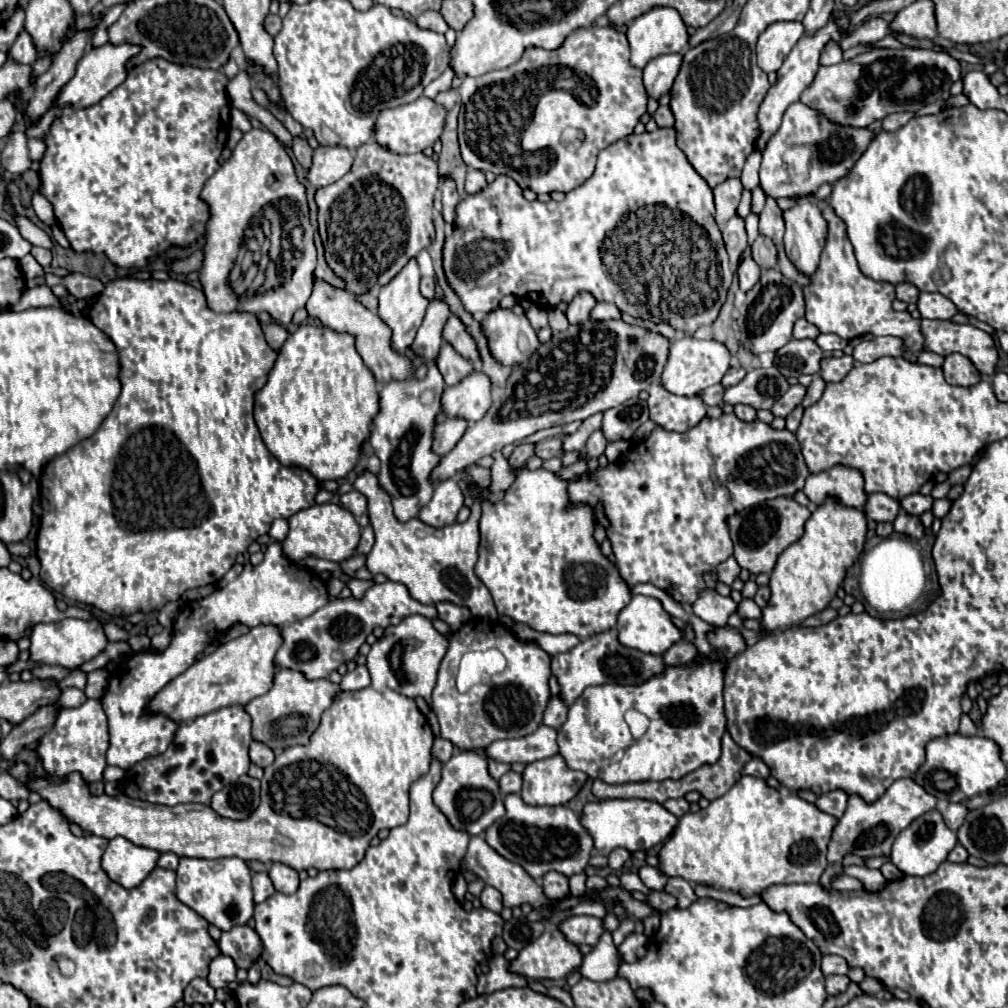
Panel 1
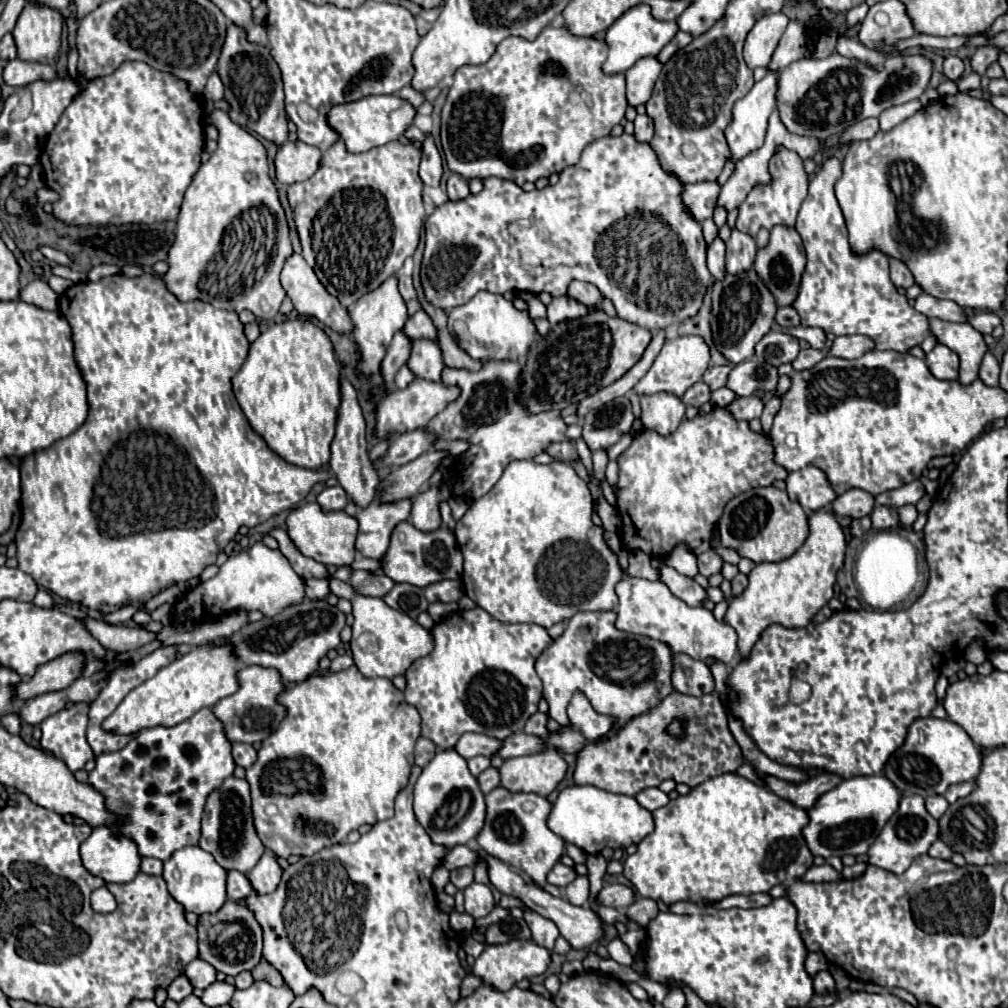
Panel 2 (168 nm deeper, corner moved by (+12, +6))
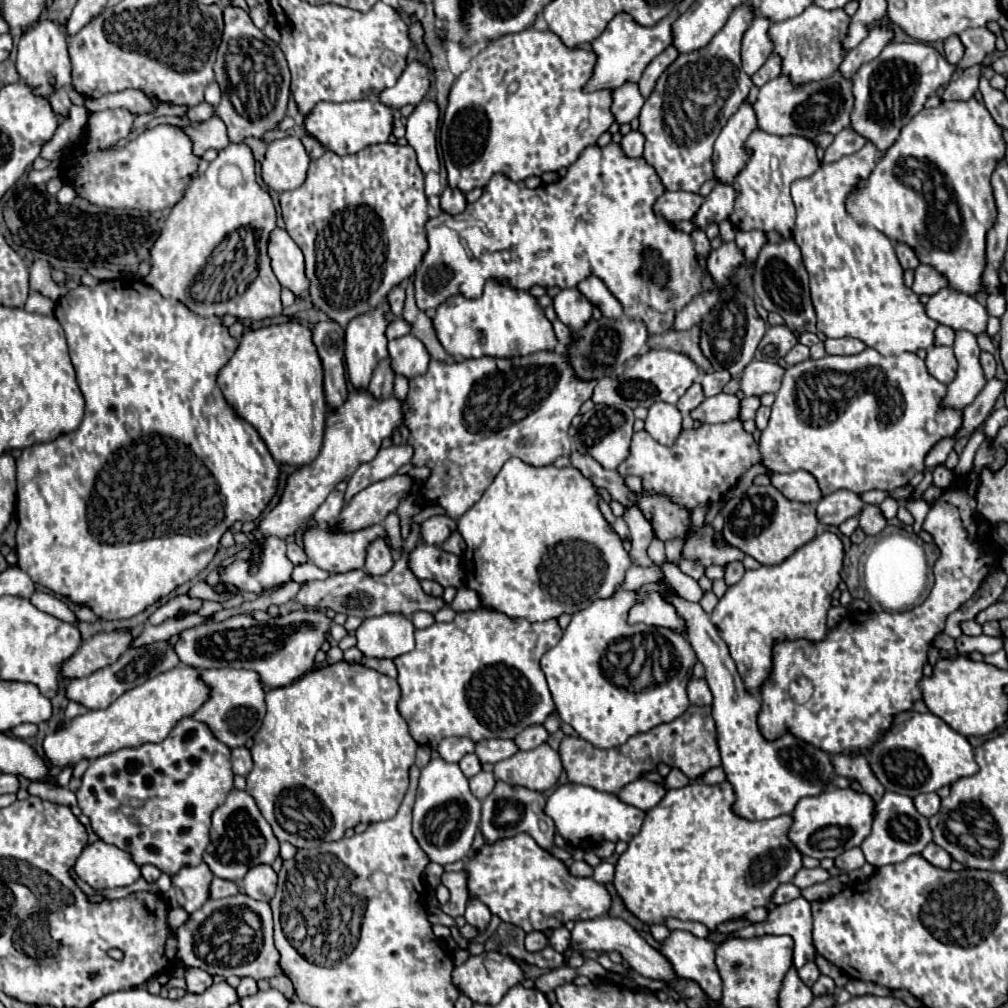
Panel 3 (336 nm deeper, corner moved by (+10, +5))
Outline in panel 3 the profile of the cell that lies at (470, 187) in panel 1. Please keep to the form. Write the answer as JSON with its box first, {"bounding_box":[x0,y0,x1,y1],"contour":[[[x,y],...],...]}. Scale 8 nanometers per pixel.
{"bounding_box":[440,188,466,216],"contour":[[[446,188],[442,192],[442,196],[440,196],[440,208],[442,208],[442,212],[454,216],[454,214],[458,214],[458,212],[462,212],[466,208],[466,198],[464,198],[464,194],[460,190]]]}

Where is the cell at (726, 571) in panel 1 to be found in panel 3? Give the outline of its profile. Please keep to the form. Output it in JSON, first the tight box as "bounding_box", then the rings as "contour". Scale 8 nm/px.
{"bounding_box":[680,558,704,580],"contour":[[[682,558],[682,560],[680,560],[680,570],[682,570],[686,576],[694,578],[694,580],[698,580],[698,578],[702,578],[702,576],[704,576],[704,566],[700,566],[698,562],[686,560],[686,558]]]}

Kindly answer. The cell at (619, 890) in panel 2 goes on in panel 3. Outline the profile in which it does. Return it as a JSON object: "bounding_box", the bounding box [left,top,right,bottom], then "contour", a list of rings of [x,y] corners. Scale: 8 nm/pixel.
{"bounding_box":[464,834,610,932],"contour":[[[528,834],[496,840],[494,844],[484,844],[480,850],[472,850],[464,862],[464,872],[466,872],[468,898],[482,900],[494,916],[498,916],[502,922],[522,928],[524,932],[532,932],[532,930],[546,932],[550,926],[552,928],[558,926],[560,920],[562,924],[576,922],[576,920],[592,920],[592,918],[604,916],[610,908],[610,894],[602,884],[598,884],[592,878],[570,876],[566,864],[554,858],[548,850],[540,848],[534,842],[534,838],[530,838]]]}

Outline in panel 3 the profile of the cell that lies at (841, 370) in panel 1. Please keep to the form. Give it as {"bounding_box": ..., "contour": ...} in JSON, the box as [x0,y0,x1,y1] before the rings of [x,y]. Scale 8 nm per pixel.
{"bounding_box":[786,344,810,366],"contour":[[[796,344],[788,354],[786,354],[786,364],[788,366],[794,366],[794,364],[798,364],[798,362],[804,362],[804,360],[808,360],[810,358],[810,350],[808,350],[808,346],[804,346],[804,344]]]}

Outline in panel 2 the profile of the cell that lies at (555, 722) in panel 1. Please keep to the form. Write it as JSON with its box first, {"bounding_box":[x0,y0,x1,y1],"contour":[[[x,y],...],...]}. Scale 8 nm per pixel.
{"bounding_box":[524,711,548,735],"contour":[[[538,711],[538,713],[534,713],[530,719],[528,719],[528,723],[526,723],[526,727],[524,727],[524,731],[526,733],[530,733],[530,735],[546,735],[546,721],[548,721],[548,715],[546,713],[542,713],[542,711]]]}

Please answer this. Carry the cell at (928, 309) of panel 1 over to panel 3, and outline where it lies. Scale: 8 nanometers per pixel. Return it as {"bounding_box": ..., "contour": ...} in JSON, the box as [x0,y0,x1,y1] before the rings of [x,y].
{"bounding_box":[926,288,986,336],"contour":[[[944,288],[930,296],[926,304],[926,314],[938,324],[950,326],[954,330],[968,330],[976,336],[986,332],[986,308],[978,304],[974,296],[966,296],[950,288]]]}

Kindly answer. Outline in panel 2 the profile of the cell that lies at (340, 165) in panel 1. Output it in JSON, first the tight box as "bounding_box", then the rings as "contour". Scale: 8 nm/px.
{"bounding_box":[276,141,322,185],"contour":[[[286,141],[276,153],[276,177],[286,185],[304,181],[320,169],[320,159],[322,151],[318,147],[306,145],[302,141]]]}

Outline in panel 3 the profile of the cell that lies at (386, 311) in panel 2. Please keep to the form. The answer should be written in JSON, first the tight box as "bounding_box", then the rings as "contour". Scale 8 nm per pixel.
{"bounding_box":[344,304,388,390],"contour":[[[388,304],[376,308],[370,314],[350,320],[346,326],[346,344],[344,344],[344,360],[348,370],[348,380],[354,388],[366,390],[372,370],[380,360],[388,356],[388,340],[386,340],[386,312]]]}

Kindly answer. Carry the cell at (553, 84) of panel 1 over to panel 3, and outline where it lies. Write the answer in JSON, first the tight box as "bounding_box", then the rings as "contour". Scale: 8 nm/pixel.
{"bounding_box":[440,28,614,194],"contour":[[[528,28],[518,34],[506,34],[492,40],[488,48],[472,58],[468,70],[458,76],[450,90],[448,108],[440,128],[440,146],[448,170],[448,186],[466,194],[472,188],[484,188],[498,172],[510,176],[514,182],[522,182],[528,176],[542,176],[544,172],[556,172],[574,164],[582,150],[596,144],[598,136],[604,134],[614,122],[610,112],[610,90],[582,90],[592,76],[594,64],[594,52],[566,48],[550,30],[538,32]]]}

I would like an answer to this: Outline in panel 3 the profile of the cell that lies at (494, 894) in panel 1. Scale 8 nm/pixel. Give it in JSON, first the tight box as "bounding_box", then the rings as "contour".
{"bounding_box":[464,900,492,934],"contour":[[[470,900],[468,906],[466,906],[464,918],[466,918],[466,922],[470,926],[474,926],[478,930],[478,934],[484,934],[486,928],[488,928],[488,924],[490,924],[492,914],[490,914],[490,910],[480,900]]]}

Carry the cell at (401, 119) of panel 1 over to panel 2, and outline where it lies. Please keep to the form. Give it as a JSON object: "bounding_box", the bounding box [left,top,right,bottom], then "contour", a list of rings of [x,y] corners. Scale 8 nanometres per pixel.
{"bounding_box":[328,95,416,153],"contour":[[[370,95],[356,103],[344,103],[332,107],[328,113],[328,123],[340,133],[340,139],[346,143],[350,153],[364,153],[372,147],[396,141],[412,125],[416,117],[416,107],[398,95]]]}

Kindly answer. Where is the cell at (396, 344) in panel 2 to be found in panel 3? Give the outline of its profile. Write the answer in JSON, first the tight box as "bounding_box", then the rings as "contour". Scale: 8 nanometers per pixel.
{"bounding_box":[368,360,394,400],"contour":[[[382,360],[376,368],[374,368],[374,374],[372,374],[372,380],[370,380],[370,386],[368,386],[368,392],[376,398],[376,400],[384,400],[386,396],[392,394],[392,384],[394,384],[394,372],[390,368],[390,360]]]}

